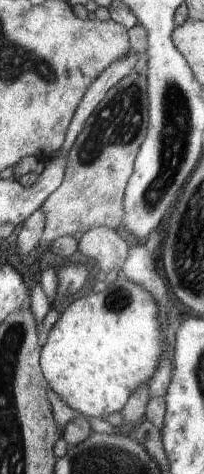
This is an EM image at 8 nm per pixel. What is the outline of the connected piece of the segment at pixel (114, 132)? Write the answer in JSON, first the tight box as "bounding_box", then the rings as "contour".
{"bounding_box":[31,71,149,261],"contour":[[[131,71],[111,89],[108,89],[104,98],[95,106],[83,129],[75,138],[68,151],[68,162],[61,185],[51,193],[40,208],[44,211],[45,225],[40,242],[31,253],[36,261],[40,257],[39,253],[50,249],[50,243],[54,239],[73,236],[74,233],[79,233],[79,231],[84,233],[97,226],[105,226],[118,231],[124,216],[124,191],[133,173],[137,152],[148,132],[149,102],[148,79],[146,77],[146,75]]]}

